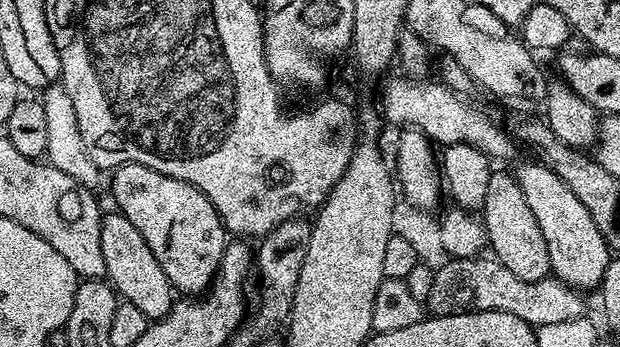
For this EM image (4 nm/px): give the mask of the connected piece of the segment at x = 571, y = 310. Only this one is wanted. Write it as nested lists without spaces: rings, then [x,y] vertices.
[[[480,256],[470,258],[445,259],[444,265],[436,268],[434,290],[430,290],[431,315],[453,316],[463,312],[505,312],[514,314],[514,318],[522,318],[522,322],[531,324],[533,328],[550,326],[553,322],[578,320],[585,315],[585,293],[579,288],[572,288],[555,278],[525,282],[516,277],[511,270],[506,270],[495,258],[484,260]]]

